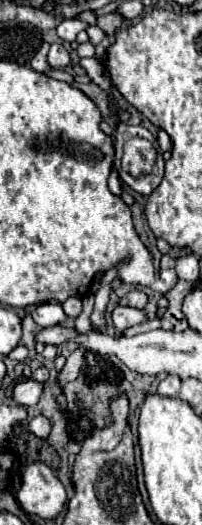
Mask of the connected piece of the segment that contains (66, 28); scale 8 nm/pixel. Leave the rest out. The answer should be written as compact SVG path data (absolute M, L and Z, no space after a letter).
M63 19L59 25L57 25L57 35L63 39L63 41L75 41L75 37L77 37L77 33L79 31L83 31L83 29L87 29L89 25L85 23L85 21L81 21L81 19Z

